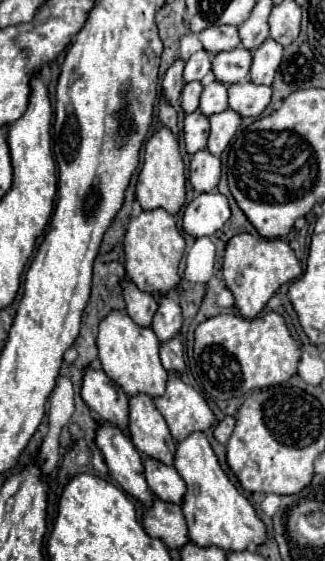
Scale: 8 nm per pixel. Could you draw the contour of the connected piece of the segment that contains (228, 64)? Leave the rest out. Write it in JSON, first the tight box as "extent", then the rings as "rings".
{"extent":[211,47,251,85],"rings":[[[237,47],[227,53],[219,53],[213,57],[211,71],[219,83],[233,85],[249,81],[249,67],[251,67],[251,51]]]}

